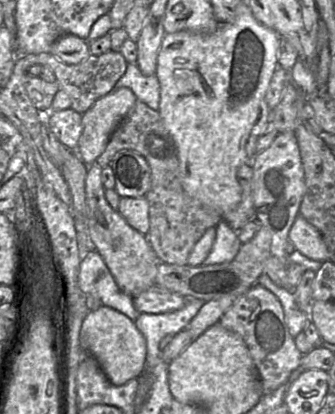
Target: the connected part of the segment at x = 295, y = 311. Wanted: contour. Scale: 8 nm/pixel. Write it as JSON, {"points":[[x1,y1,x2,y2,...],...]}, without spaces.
{"points":[[265,273,259,276,258,284,265,287,279,299,290,335,295,338,301,331,304,331,310,321,309,309,301,310,298,308,292,292,293,289,276,285]]}

